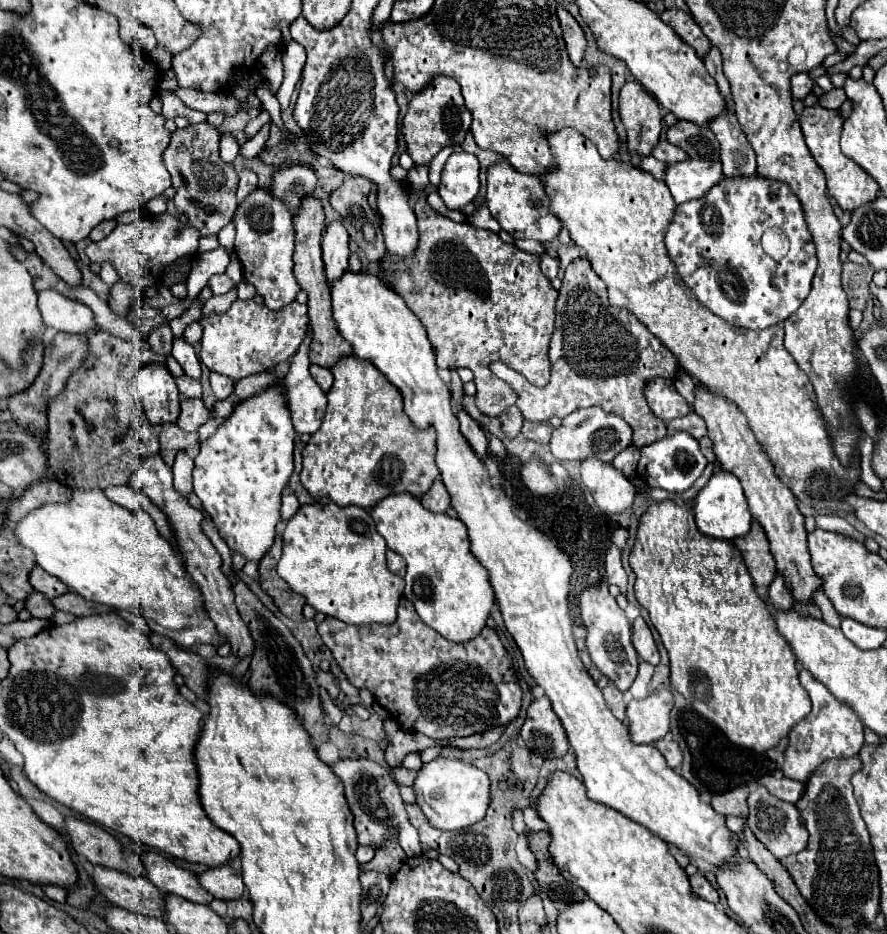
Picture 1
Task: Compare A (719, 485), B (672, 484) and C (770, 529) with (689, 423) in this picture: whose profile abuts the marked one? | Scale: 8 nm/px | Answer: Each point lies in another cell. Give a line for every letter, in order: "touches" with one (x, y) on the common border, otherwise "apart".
A: apart
B: touches (684, 432)
C: touches (702, 418)

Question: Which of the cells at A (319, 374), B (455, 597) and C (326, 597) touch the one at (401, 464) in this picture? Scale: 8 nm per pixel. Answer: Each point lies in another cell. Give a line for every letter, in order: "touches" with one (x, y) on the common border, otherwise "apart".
A: touches (332, 381)
B: touches (395, 493)
C: touches (341, 506)

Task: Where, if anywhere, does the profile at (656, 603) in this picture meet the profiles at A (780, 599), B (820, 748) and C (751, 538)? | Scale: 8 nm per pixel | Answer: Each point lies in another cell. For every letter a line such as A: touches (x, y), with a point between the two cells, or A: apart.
A: touches (768, 603)
B: touches (809, 699)
C: touches (746, 566)

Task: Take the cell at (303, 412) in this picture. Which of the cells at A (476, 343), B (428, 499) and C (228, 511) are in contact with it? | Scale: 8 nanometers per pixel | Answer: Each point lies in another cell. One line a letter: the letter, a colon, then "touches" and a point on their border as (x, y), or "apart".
A: apart
B: apart
C: touches (287, 408)

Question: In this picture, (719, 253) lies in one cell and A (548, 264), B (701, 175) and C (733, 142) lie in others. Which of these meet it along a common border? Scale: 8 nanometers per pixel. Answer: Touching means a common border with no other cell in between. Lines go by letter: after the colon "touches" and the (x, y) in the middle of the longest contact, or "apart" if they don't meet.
A: apart
B: touches (704, 195)
C: touches (739, 176)

